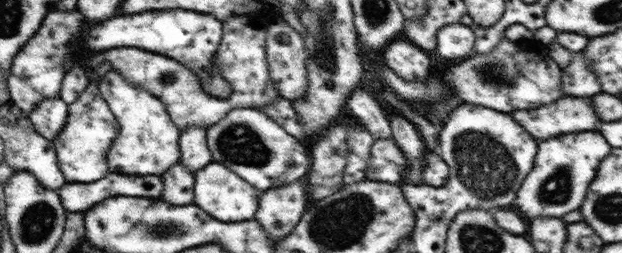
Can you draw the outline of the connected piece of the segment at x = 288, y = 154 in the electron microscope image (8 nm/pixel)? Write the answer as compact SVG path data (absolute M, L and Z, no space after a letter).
M234 108L222 120L205 130L207 147L213 161L224 164L224 167L260 191L306 177L312 163L308 149L300 144L299 139L256 108Z

